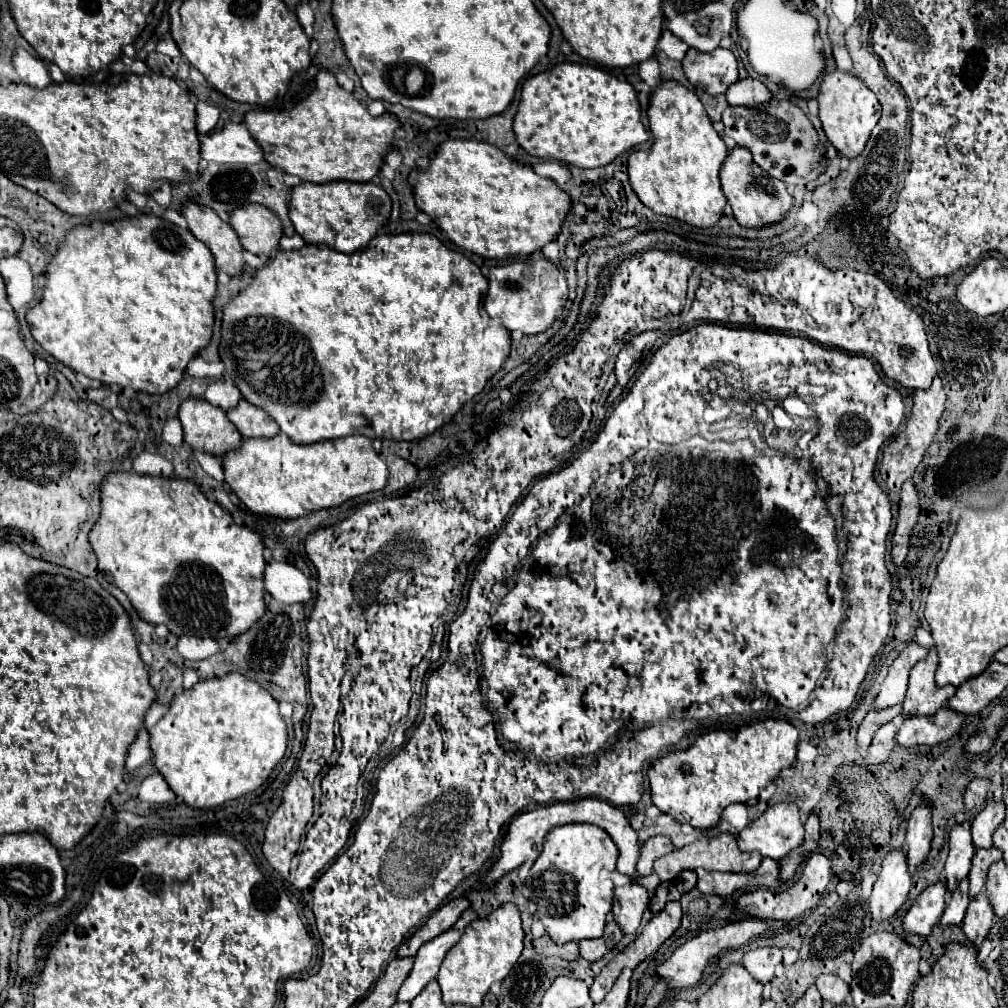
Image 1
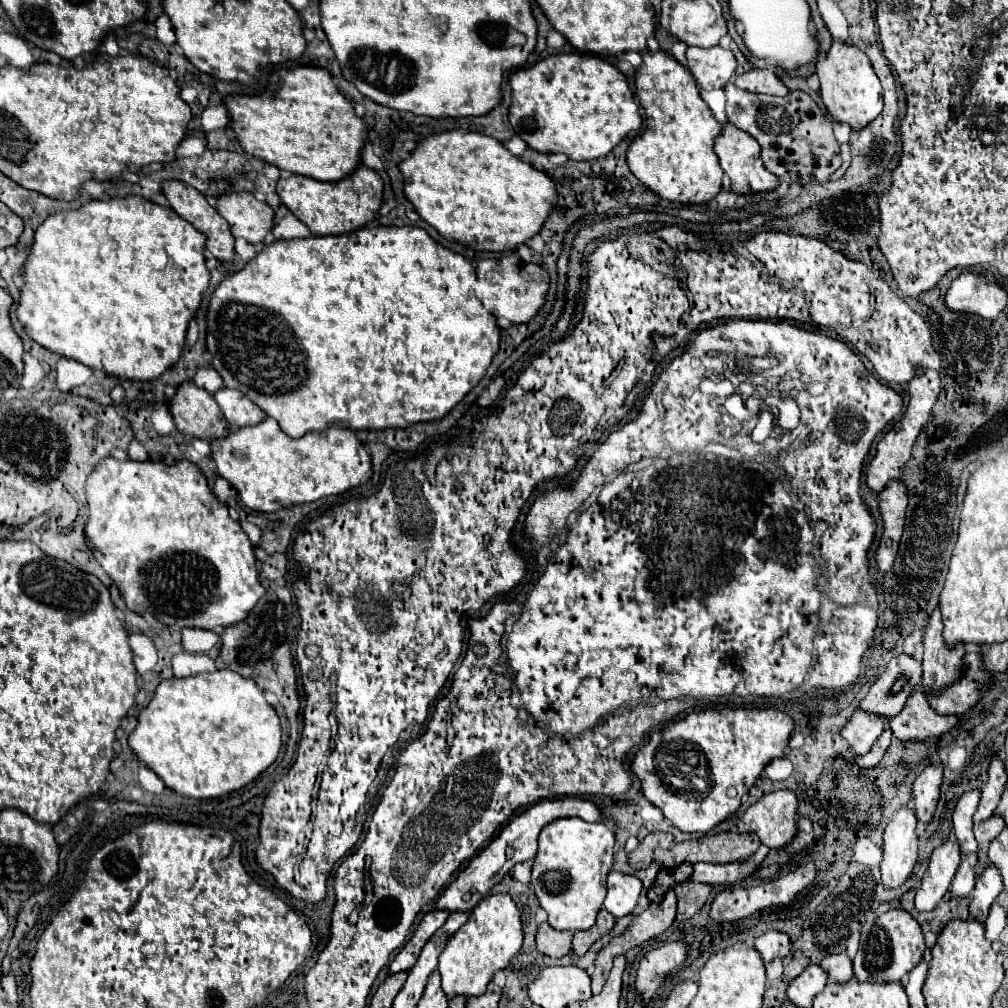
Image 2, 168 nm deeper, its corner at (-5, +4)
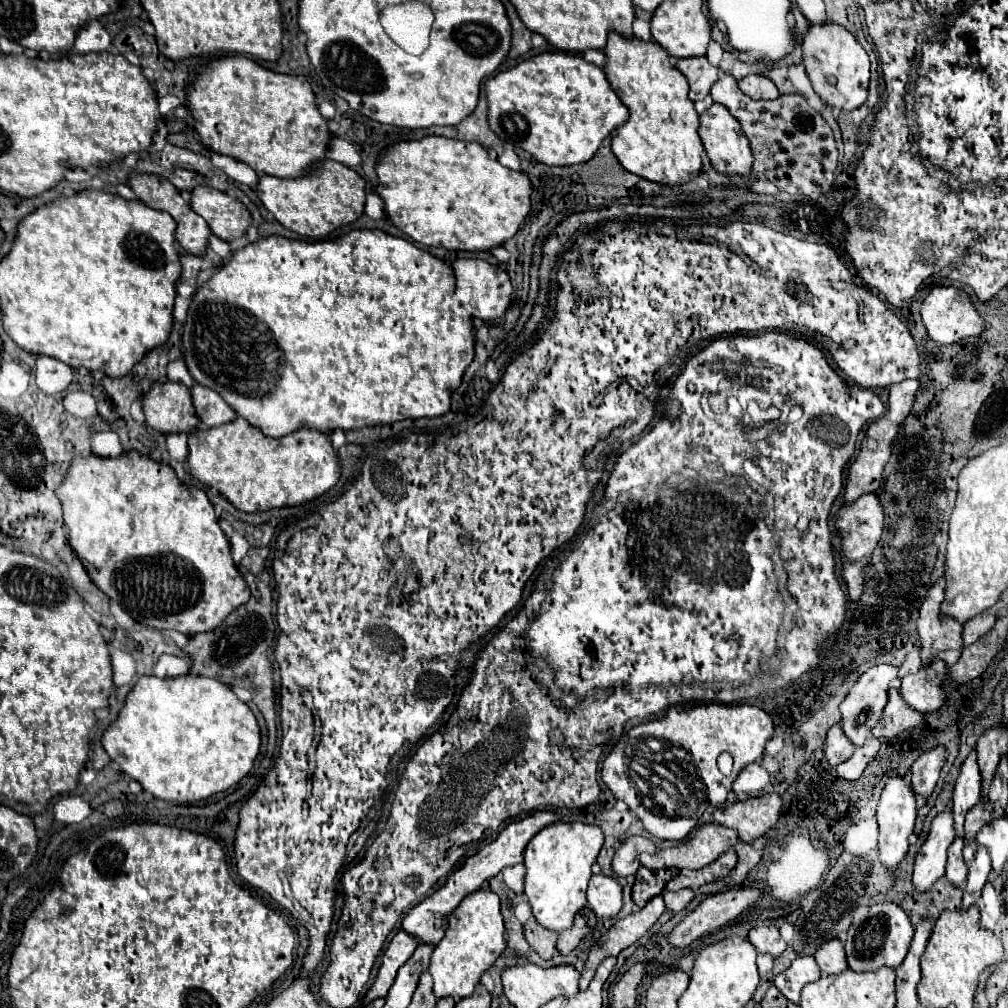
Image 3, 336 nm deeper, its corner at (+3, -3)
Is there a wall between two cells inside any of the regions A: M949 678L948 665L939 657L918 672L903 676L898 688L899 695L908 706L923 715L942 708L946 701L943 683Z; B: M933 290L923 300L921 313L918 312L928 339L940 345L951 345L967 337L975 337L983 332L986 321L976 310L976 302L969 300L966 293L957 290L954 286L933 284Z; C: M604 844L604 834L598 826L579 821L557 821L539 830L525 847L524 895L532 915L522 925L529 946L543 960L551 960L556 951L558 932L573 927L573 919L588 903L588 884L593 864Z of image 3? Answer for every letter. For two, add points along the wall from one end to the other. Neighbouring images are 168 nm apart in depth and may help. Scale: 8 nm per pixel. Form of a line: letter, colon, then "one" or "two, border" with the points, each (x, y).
A: one
B: one
C: two, border (533, 915), (543, 926), (557, 932)

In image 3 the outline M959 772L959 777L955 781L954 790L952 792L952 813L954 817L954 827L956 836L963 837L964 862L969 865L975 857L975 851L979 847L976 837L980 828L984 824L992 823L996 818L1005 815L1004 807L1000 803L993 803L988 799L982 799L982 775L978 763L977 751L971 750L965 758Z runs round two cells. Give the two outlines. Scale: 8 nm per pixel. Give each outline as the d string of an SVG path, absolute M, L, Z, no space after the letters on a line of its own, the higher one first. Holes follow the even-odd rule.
M971 750L965 758L952 792L952 813L956 836L964 835L966 814L982 800L982 775L977 751Z
M982 799L978 804L971 808L966 814L964 823L964 862L969 865L975 857L975 851L979 847L976 837L977 832L980 832L980 828L984 827L984 824L992 823L996 818L1003 817L1005 815L1004 807L1000 803L993 803L988 799Z

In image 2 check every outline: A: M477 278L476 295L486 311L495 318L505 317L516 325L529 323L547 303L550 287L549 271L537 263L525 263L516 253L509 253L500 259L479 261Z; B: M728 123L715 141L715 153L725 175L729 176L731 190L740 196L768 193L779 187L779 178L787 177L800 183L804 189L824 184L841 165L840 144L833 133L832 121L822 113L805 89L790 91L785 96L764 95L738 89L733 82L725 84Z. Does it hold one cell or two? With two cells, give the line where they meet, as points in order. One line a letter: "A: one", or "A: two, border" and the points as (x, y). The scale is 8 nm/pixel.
A: one
B: two, border (728, 123), (735, 124), (757, 141), (761, 149), (760, 156), (764, 166), (778, 178)

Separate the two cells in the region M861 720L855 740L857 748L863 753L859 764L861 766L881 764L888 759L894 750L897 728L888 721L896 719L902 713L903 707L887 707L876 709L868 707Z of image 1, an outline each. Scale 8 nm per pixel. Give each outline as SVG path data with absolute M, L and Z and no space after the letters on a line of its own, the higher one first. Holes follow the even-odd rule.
M896 705L896 707L887 707L887 709L876 709L873 707L868 707L870 711L865 711L863 720L861 720L859 729L855 740L857 741L857 748L861 753L866 753L870 744L872 744L872 739L878 731L879 727L882 727L888 721L896 719L900 713L902 713L903 707Z
M890 722L879 727L872 739L870 748L862 755L862 758L858 763L861 764L861 766L884 763L884 761L888 759L888 756L890 756L890 753L894 750L897 728L898 727Z

